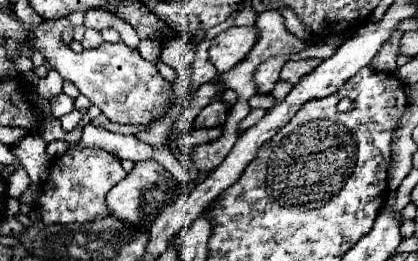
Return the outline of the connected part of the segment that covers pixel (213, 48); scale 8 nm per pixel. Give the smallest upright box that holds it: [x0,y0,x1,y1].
[210,26,260,72]

